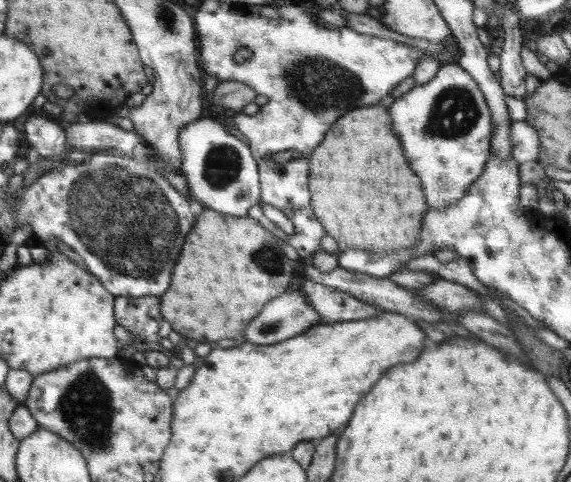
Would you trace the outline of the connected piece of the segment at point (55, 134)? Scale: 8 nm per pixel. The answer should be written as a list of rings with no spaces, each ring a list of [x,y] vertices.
[[[33,116],[25,124],[26,139],[43,158],[60,155],[65,150],[65,129],[55,120],[45,120],[45,116]]]

